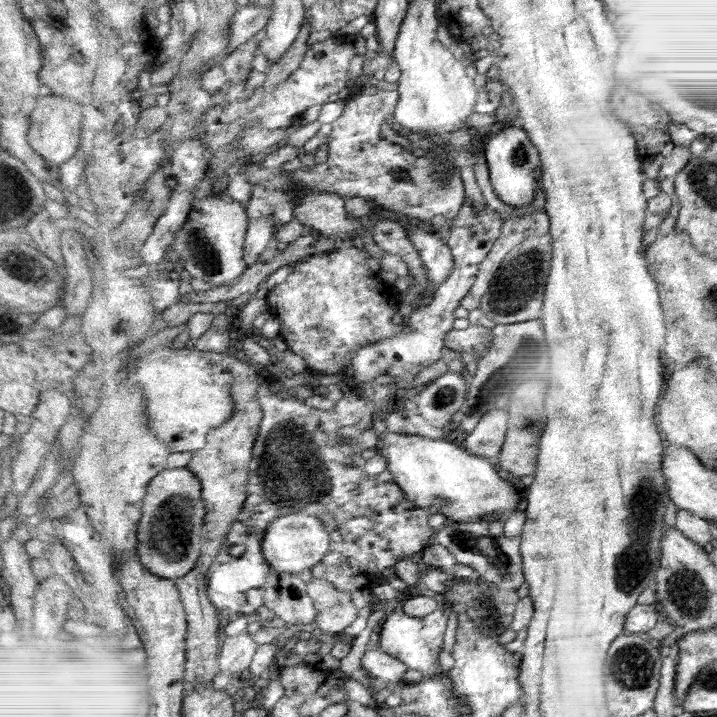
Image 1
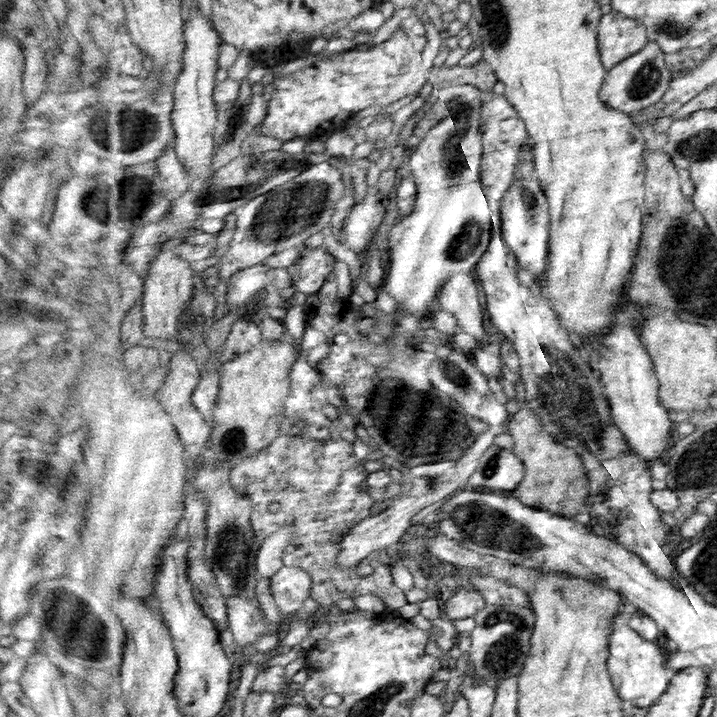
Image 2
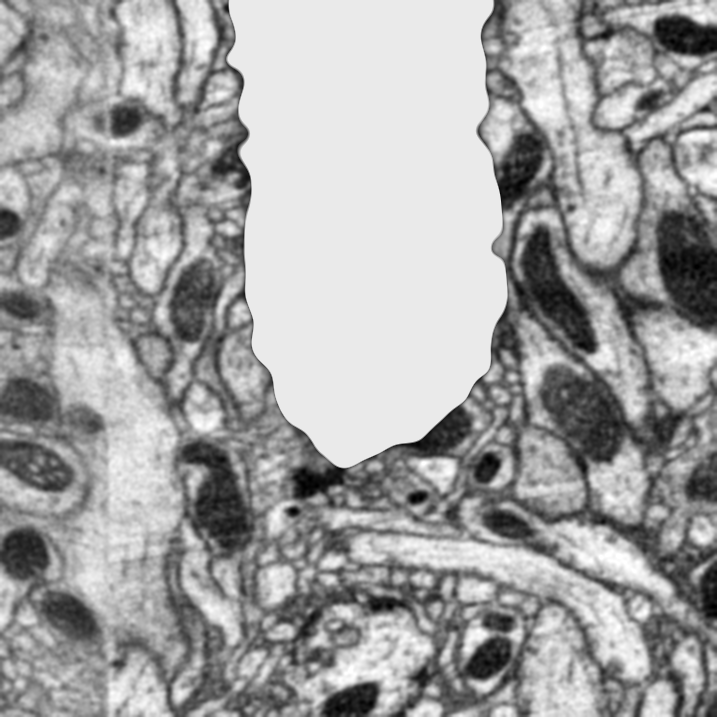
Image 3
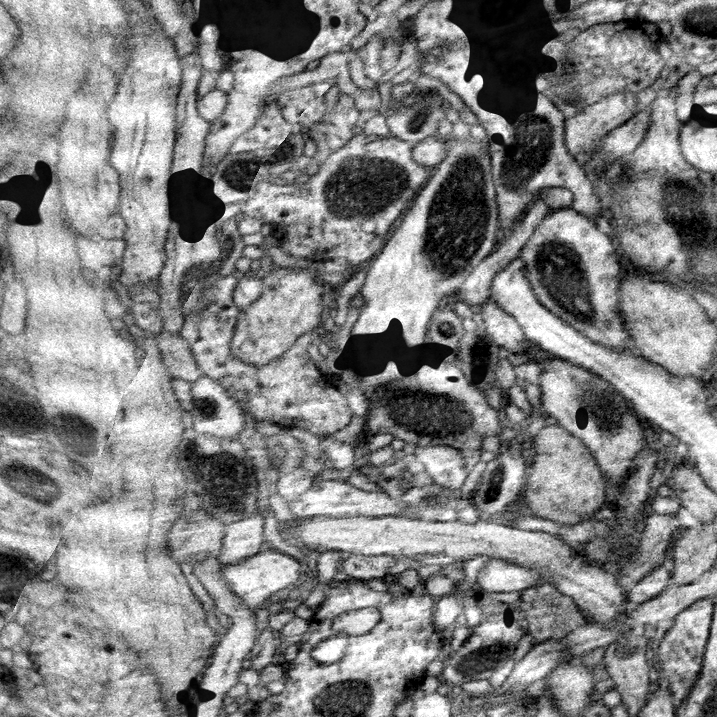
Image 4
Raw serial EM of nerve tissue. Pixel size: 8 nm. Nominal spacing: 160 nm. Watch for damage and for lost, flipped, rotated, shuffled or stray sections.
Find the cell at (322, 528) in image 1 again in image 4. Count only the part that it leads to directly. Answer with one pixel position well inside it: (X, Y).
(256, 580)

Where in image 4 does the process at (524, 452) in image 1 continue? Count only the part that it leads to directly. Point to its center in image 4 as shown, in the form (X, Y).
(565, 482)

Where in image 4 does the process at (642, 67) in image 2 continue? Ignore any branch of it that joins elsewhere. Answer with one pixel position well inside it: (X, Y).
(595, 122)

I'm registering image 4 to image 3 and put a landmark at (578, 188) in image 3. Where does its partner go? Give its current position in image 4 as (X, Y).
(586, 175)

